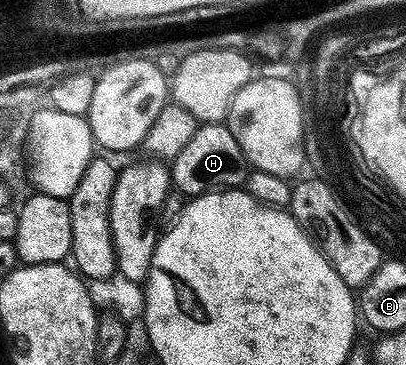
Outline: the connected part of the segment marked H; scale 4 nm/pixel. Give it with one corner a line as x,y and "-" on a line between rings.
212,123
200,126
189,145
170,164
174,190
186,197
210,195
213,191
234,191
246,188
249,164
241,145
227,125

